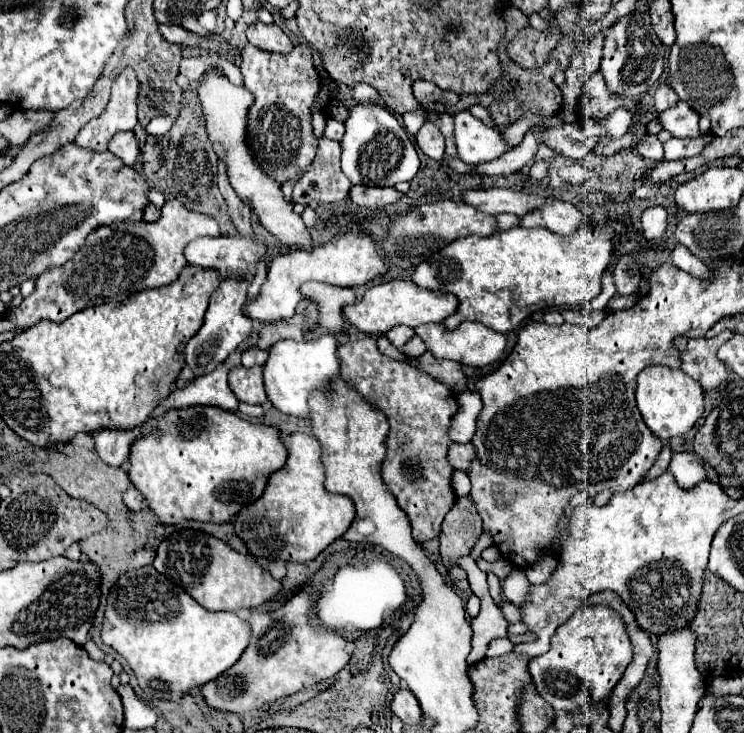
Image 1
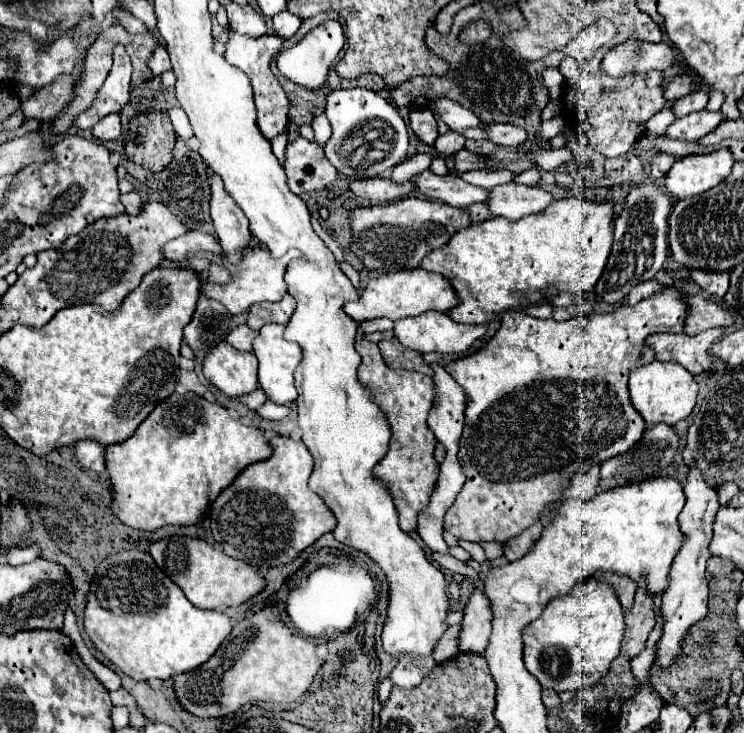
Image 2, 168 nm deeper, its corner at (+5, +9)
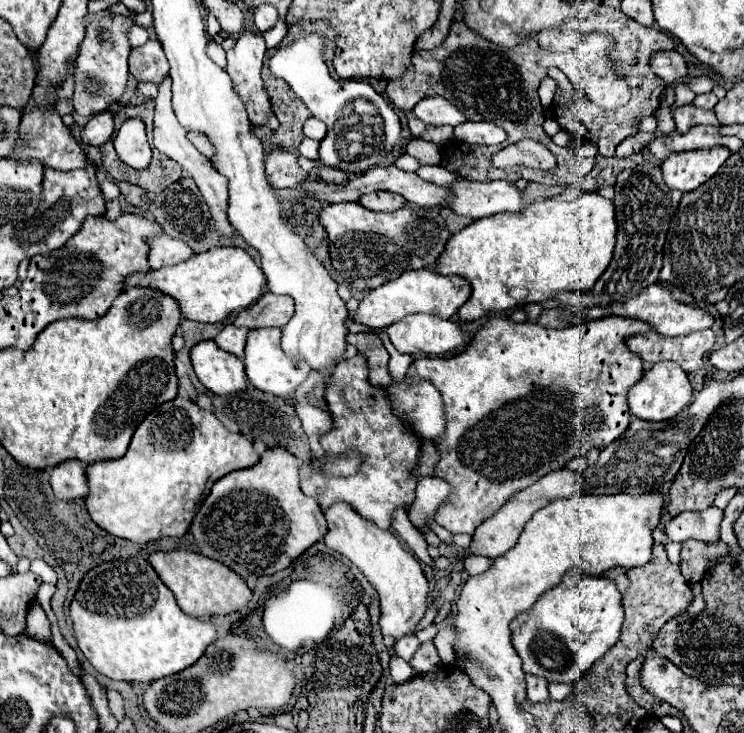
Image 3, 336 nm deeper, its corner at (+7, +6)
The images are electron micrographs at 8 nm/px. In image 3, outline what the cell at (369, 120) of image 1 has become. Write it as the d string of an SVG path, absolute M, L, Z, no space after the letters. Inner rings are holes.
M316 33L278 49L270 59L270 71L274 77L284 79L290 89L306 103L310 113L328 127L320 147L320 159L312 161L316 169L328 165L342 169L350 177L360 175L380 163L386 163L392 151L400 145L402 129L392 105L382 95L378 95L368 81L332 79L322 59L322 37Z

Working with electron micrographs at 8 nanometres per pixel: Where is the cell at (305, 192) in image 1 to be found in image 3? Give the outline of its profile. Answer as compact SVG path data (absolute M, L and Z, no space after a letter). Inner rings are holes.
M274 149L266 161L264 161L264 171L266 177L270 179L270 185L276 189L282 187L298 187L298 183L302 183L304 179L308 179L310 175L304 173L298 163L296 163L298 155L294 153L286 153L282 149Z

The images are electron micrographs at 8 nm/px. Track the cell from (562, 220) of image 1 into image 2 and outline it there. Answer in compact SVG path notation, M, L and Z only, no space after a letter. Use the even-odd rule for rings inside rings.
M502 184L490 190L488 208L494 216L504 216L508 220L520 220L530 214L544 212L554 202L554 196L538 186L524 184Z

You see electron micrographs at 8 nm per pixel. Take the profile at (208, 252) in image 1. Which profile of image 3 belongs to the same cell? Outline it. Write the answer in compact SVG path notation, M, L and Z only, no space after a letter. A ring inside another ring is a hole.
M156 235L148 237L148 265L152 271L164 265L176 265L188 257L192 257L192 249L178 239L172 239L168 235Z

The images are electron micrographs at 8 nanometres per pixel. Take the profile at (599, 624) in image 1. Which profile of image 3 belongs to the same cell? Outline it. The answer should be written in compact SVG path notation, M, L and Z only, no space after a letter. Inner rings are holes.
M572 569L562 577L562 583L542 593L528 611L512 619L512 645L526 673L540 675L548 681L574 683L616 643L622 619L622 595L616 583L608 577L590 577Z

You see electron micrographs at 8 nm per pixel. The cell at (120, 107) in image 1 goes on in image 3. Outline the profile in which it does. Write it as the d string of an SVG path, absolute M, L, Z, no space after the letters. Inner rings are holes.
M124 15L102 17L86 25L86 37L80 43L80 53L74 69L76 95L72 95L72 105L78 115L92 117L108 109L108 105L118 101L120 95L124 93L128 79L128 55L132 49L128 43L128 29L132 25L134 21Z

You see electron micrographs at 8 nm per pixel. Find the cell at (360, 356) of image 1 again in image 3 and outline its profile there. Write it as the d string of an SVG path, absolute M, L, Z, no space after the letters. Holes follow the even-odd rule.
M354 355L352 359L342 361L336 369L334 375L330 377L328 385L326 385L326 403L330 407L330 413L334 417L334 429L330 433L326 433L324 437L320 437L320 445L324 449L324 453L328 457L336 457L336 455L346 455L348 451L356 451L362 455L362 465L356 471L356 475L352 477L334 477L334 475L326 475L324 471L314 471L308 479L302 479L302 491L304 495L310 495L318 501L318 505L322 509L328 509L332 503L348 503L360 517L372 521L376 527L380 529L390 529L390 521L392 521L392 513L402 507L408 509L414 503L414 491L416 491L416 477L410 473L420 457L420 449L418 449L418 439L414 437L414 433L408 429L408 425L394 413L394 409L390 407L388 395L384 389L372 387L368 383L368 367L364 365L364 355Z

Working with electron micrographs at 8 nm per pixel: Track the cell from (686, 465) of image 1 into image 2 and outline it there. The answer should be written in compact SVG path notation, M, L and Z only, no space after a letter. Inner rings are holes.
M688 468L684 492L688 500L680 514L680 530L686 534L686 540L674 558L674 564L670 570L670 580L672 580L670 588L662 596L660 616L664 624L662 624L662 636L656 642L656 656L654 656L654 666L662 670L678 662L678 658L682 656L682 646L690 636L690 628L708 614L708 582L704 578L704 566L706 566L706 560L710 558L708 542L712 536L712 524L720 508L720 502L718 502L716 490L702 480L702 474L698 468Z

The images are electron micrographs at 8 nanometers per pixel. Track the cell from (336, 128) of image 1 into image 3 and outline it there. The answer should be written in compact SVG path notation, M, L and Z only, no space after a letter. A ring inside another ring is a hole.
M310 117L310 119L304 123L304 135L310 137L310 139L316 139L316 141L322 141L324 135L326 135L326 127L324 127L324 123L320 123L316 117Z

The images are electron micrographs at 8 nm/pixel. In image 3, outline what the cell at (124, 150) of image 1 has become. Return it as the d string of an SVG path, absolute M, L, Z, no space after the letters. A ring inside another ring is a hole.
M102 111L102 113L96 113L96 115L90 117L90 121L80 131L80 139L86 145L100 147L112 137L112 133L114 133L112 113L110 111Z

